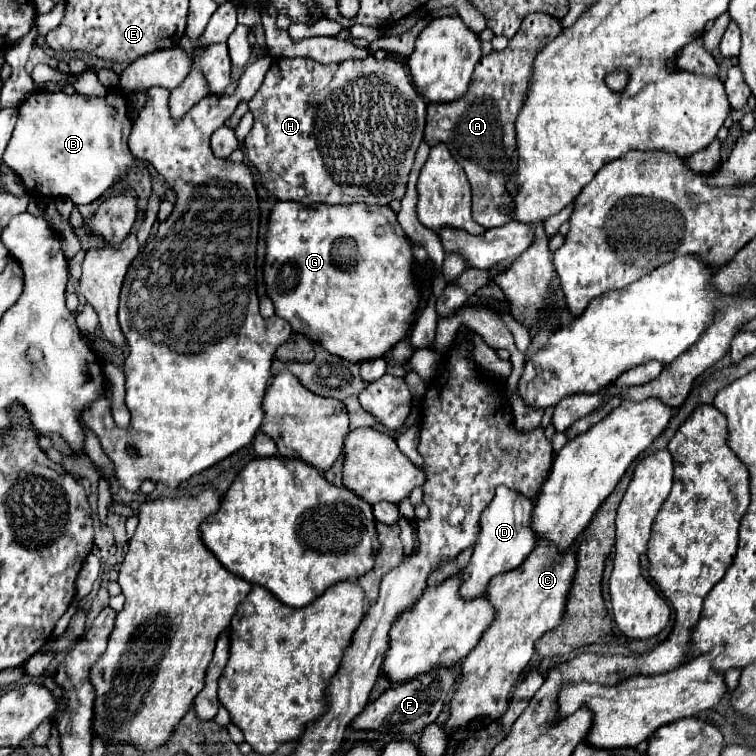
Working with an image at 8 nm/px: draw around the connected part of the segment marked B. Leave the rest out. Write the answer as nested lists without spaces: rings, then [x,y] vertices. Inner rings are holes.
[[[108,91],[102,97],[86,97],[80,93],[30,93],[18,107],[18,121],[2,161],[22,177],[30,195],[42,197],[70,197],[76,205],[86,205],[104,195],[120,179],[124,179],[134,165],[134,155],[128,149],[132,121],[128,117],[128,103],[120,91]]]

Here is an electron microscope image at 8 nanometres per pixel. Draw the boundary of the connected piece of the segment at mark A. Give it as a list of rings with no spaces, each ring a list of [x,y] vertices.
[[[544,13],[524,17],[518,33],[502,51],[484,55],[474,69],[470,89],[452,103],[430,103],[426,107],[426,141],[430,145],[446,143],[450,153],[462,165],[472,185],[472,219],[482,227],[500,227],[512,221],[514,197],[510,185],[518,177],[516,153],[516,117],[524,107],[532,81],[536,55],[562,33],[560,19]]]

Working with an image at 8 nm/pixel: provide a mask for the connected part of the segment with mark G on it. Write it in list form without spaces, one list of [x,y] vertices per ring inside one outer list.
[[[280,201],[274,205],[272,213],[270,213],[270,225],[268,225],[268,249],[266,249],[266,263],[264,263],[264,279],[266,279],[266,291],[270,293],[272,301],[274,301],[274,309],[276,315],[284,317],[294,331],[304,333],[310,341],[316,341],[320,345],[324,345],[328,351],[332,351],[334,355],[340,355],[342,359],[354,361],[354,363],[362,363],[362,361],[370,361],[376,357],[382,357],[386,351],[390,351],[398,341],[402,341],[416,319],[418,307],[420,307],[420,287],[414,279],[414,259],[412,259],[412,243],[406,237],[406,233],[402,231],[396,213],[390,209],[390,205],[374,205],[370,207],[370,203],[356,203],[356,205],[300,205],[300,203],[292,203],[292,201]]]

